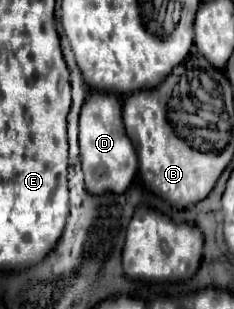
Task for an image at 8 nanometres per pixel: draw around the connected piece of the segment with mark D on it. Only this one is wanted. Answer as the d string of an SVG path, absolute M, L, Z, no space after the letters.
M92 92L80 112L80 162L86 190L100 196L102 192L126 192L138 170L138 156L122 124L122 108L116 96Z

